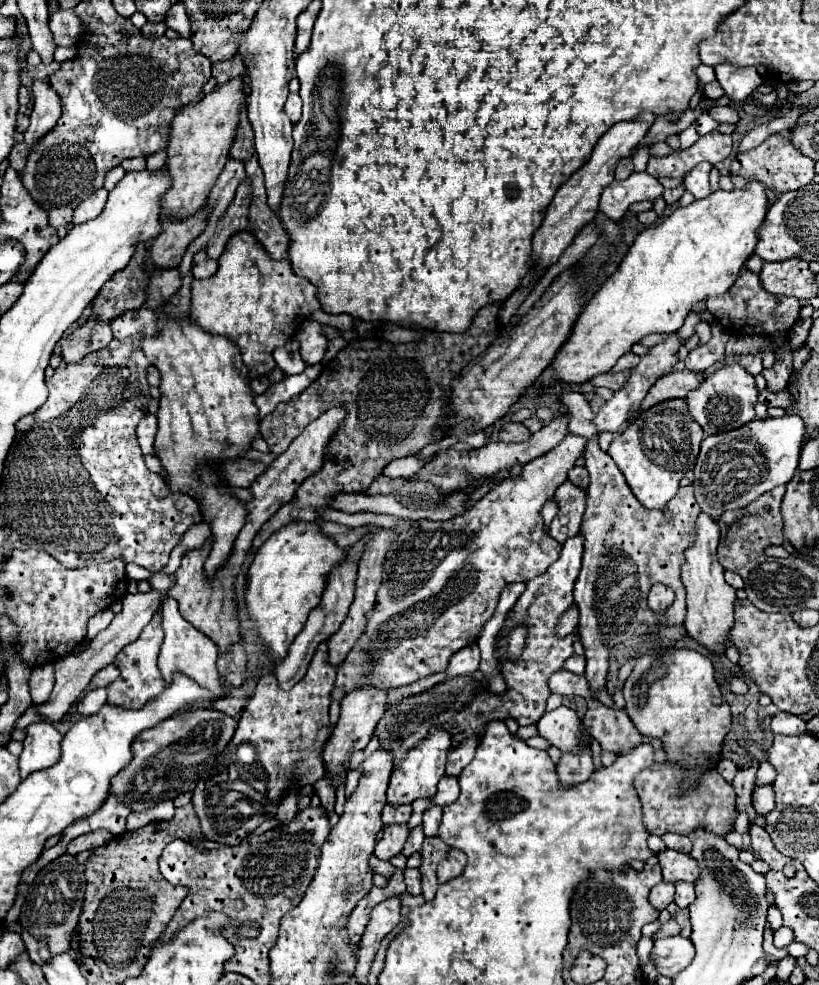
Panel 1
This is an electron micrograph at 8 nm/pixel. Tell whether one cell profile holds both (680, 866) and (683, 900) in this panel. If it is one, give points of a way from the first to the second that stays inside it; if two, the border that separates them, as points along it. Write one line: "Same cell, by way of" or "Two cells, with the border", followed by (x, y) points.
Two cells, with the border (675, 883), (681, 881), (695, 883)

